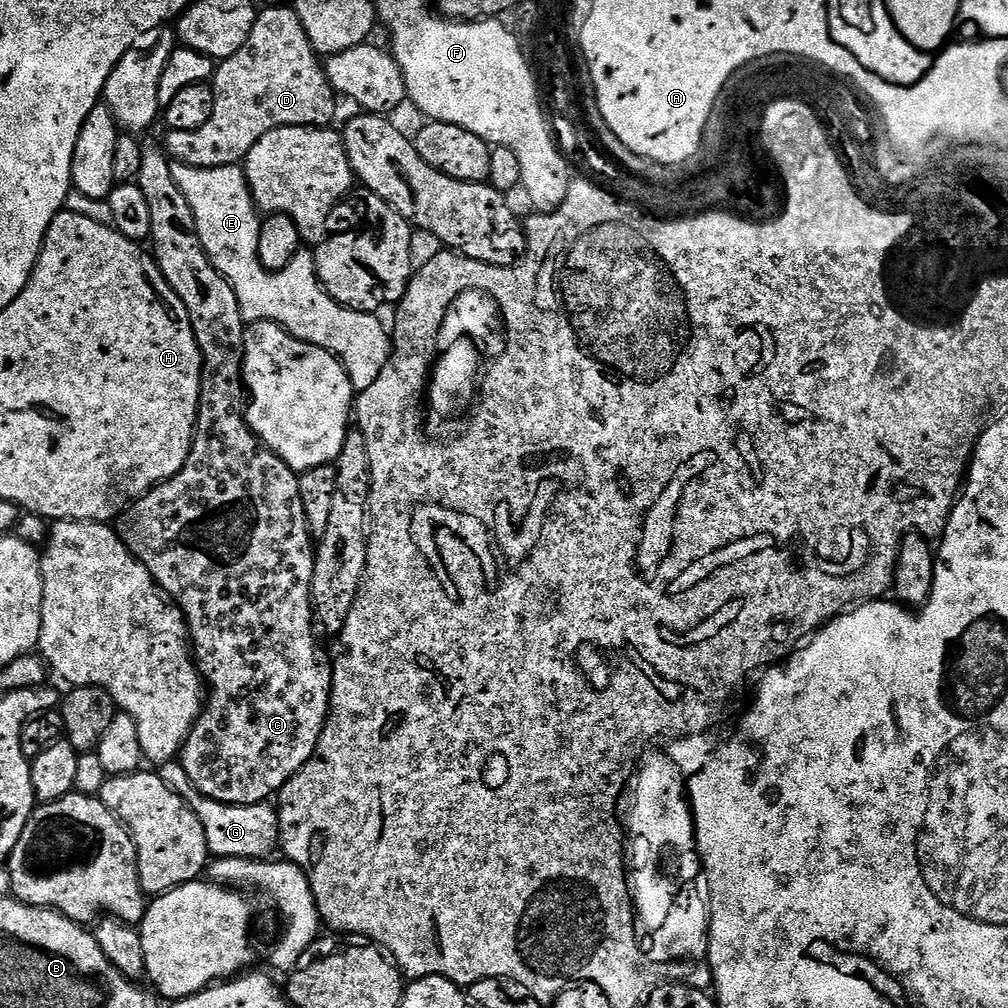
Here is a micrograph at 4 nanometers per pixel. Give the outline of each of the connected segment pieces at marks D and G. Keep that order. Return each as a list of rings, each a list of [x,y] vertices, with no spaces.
[[[288,6],[288,8],[261,7],[256,13],[256,21],[250,30],[250,38],[246,38],[246,46],[242,46],[242,50],[238,50],[238,54],[234,54],[230,58],[226,58],[217,63],[216,75],[212,77],[210,83],[214,90],[214,114],[210,114],[210,122],[206,122],[206,126],[202,126],[193,132],[183,133],[181,140],[184,141],[180,144],[181,152],[180,156],[178,156],[179,163],[189,164],[195,168],[213,168],[214,166],[240,164],[248,157],[250,150],[254,150],[254,146],[260,139],[266,134],[270,134],[270,130],[289,128],[290,126],[298,126],[299,128],[327,128],[333,123],[332,119],[336,116],[337,92],[332,88],[331,82],[328,81],[325,65],[322,63],[321,57],[313,50],[310,38],[298,18],[295,7],[292,6]]]
[[[168,761],[161,765],[158,774],[198,815],[206,833],[208,853],[215,859],[242,857],[252,860],[268,860],[273,857],[271,856],[273,853],[277,853],[280,844],[280,815],[271,803],[232,805],[211,799],[193,786],[189,775],[177,761]]]

